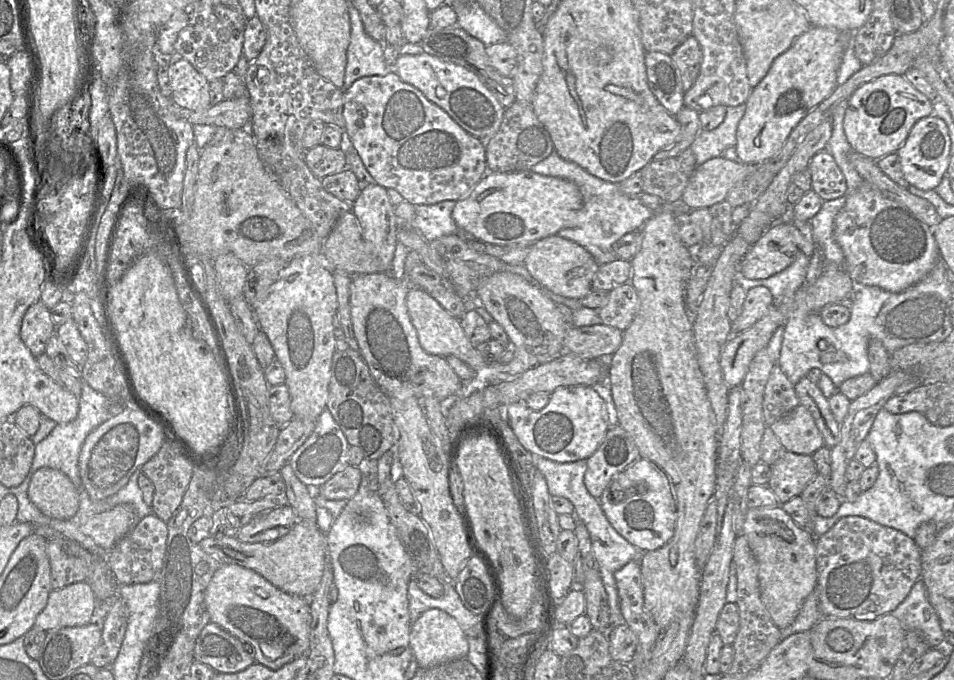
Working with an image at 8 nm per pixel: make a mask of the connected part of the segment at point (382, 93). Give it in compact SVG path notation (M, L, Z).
M390 72L386 76L369 76L356 80L351 87L344 92L343 117L345 120L344 133L347 138L347 143L358 154L366 170L373 178L374 183L386 190L396 190L403 197L405 202L413 206L432 205L443 201L456 202L466 196L488 172L485 141L474 137L462 129L443 109L429 101L421 91L403 82L396 72Z

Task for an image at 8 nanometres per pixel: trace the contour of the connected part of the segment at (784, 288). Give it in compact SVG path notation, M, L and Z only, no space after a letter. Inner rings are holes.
M800 250L792 264L781 272L765 279L746 279L738 272L738 280L745 291L756 286L768 288L776 302L792 298L806 284L806 272L809 258Z

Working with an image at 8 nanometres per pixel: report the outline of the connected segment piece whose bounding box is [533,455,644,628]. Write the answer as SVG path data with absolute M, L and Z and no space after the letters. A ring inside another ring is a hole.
M533 455L533 465L544 475L548 492L551 496L562 496L571 501L575 508L575 517L585 524L591 538L591 548L596 566L601 576L609 603L610 628L625 624L620 610L620 601L614 573L632 560L640 560L644 551L630 544L610 524L600 502L587 490L584 475L588 467L587 459L574 462L556 462L538 455Z

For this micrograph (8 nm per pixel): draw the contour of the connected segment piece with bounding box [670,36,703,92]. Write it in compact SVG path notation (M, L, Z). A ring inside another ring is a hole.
M689 36L670 55L680 72L684 92L687 92L696 82L703 59L701 47L694 36Z

